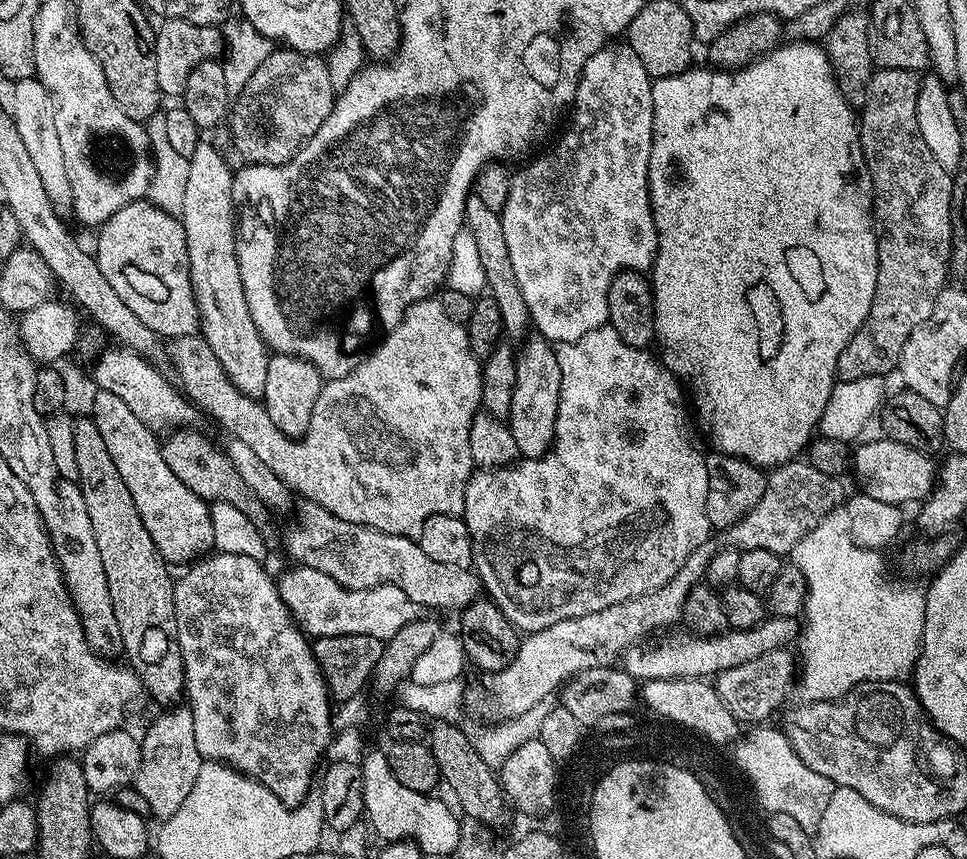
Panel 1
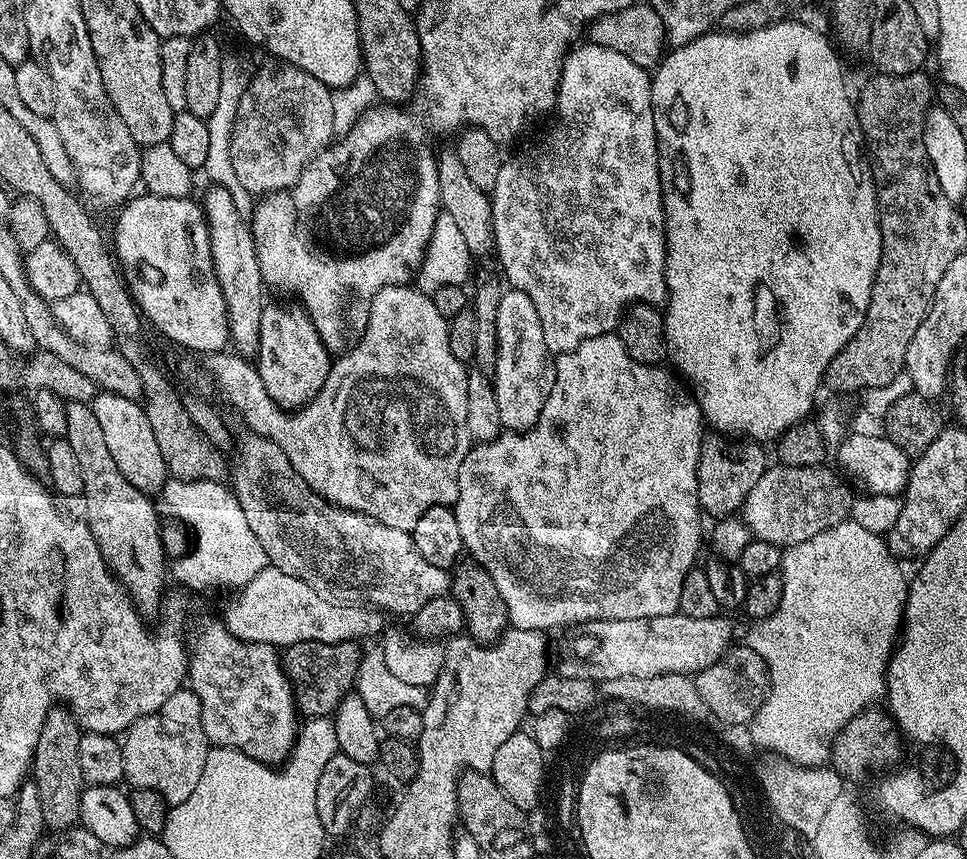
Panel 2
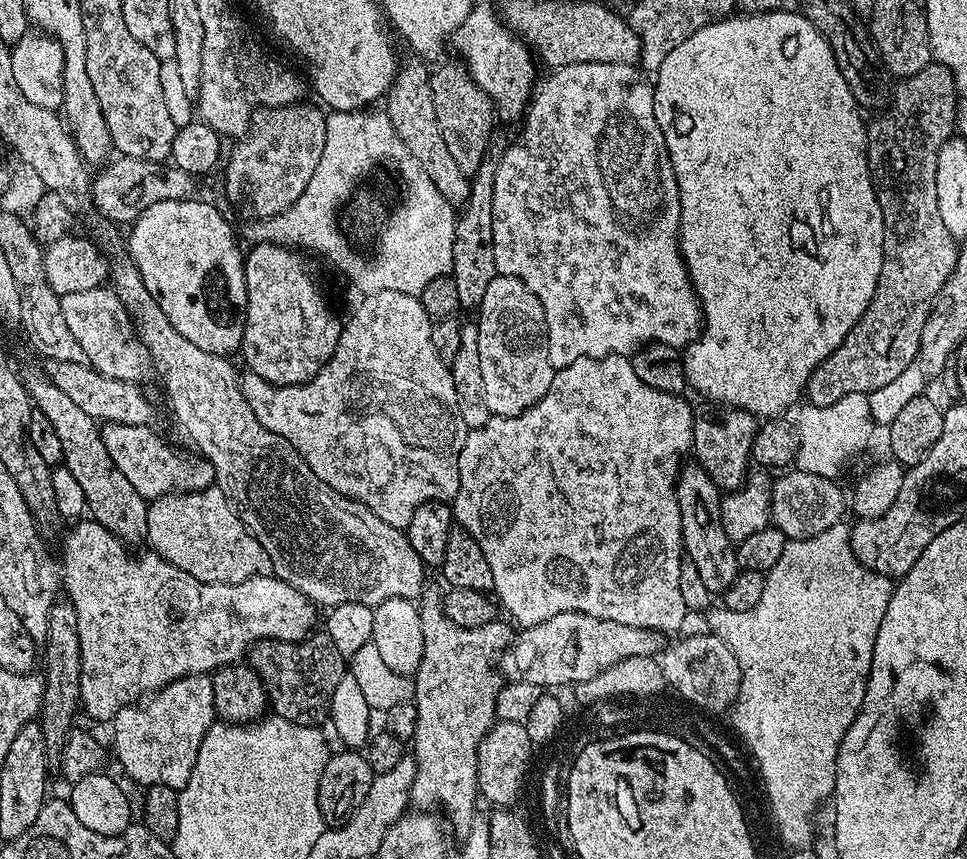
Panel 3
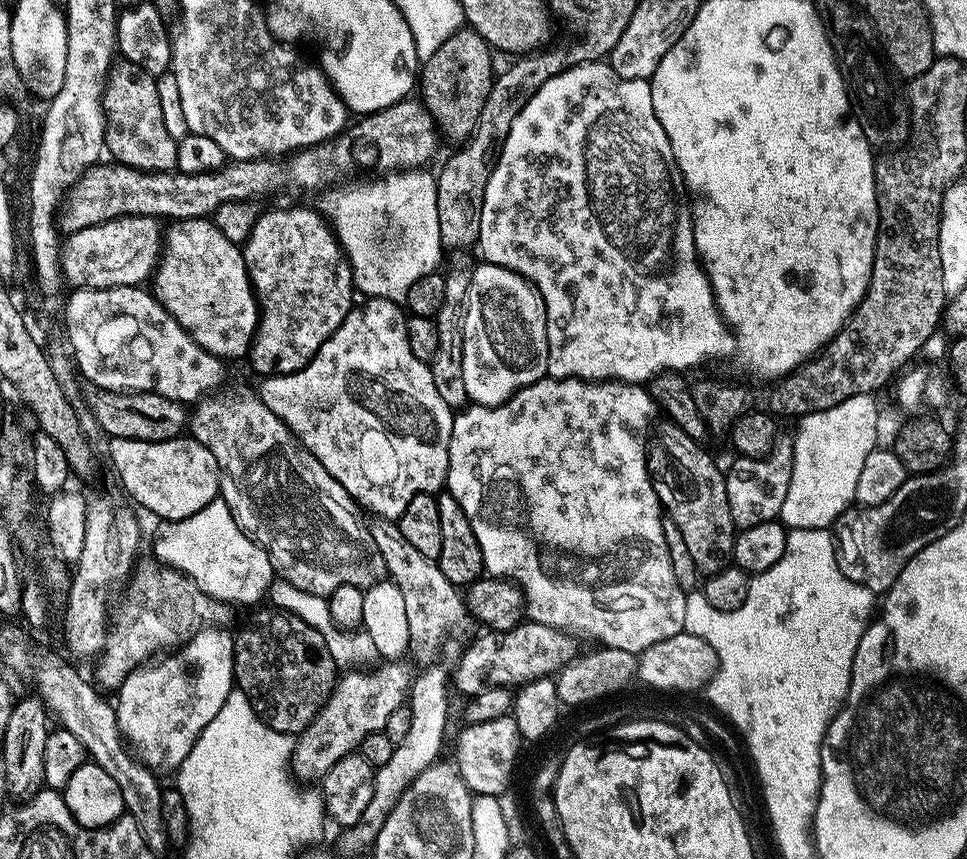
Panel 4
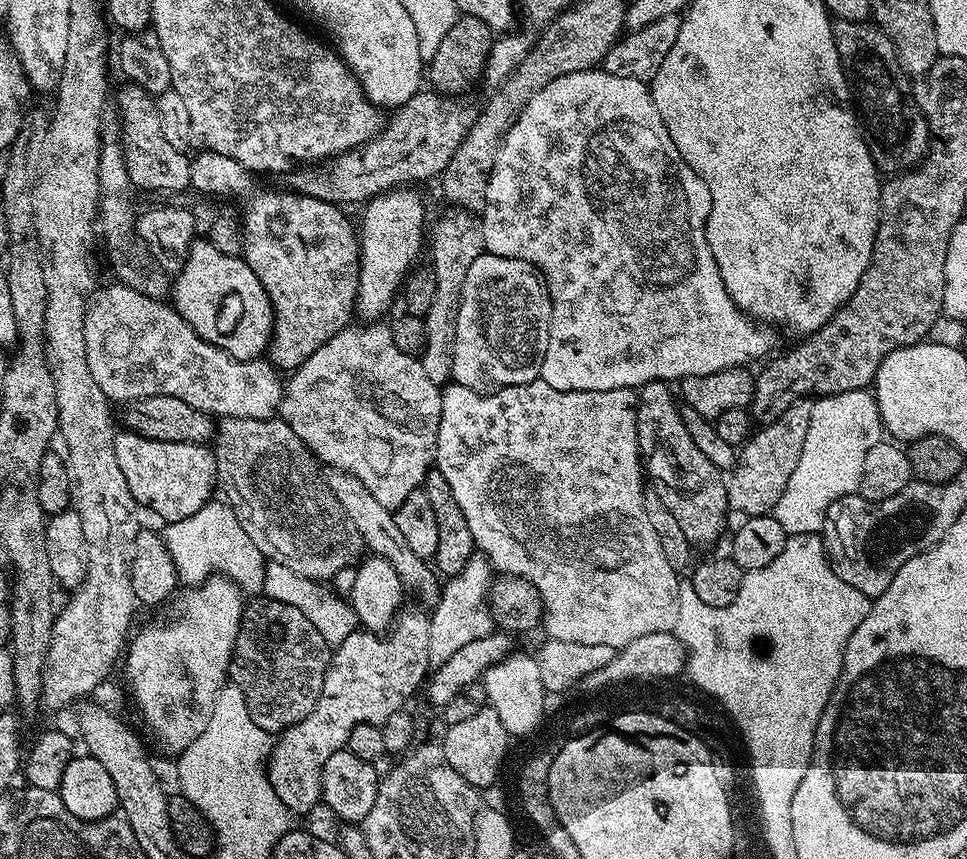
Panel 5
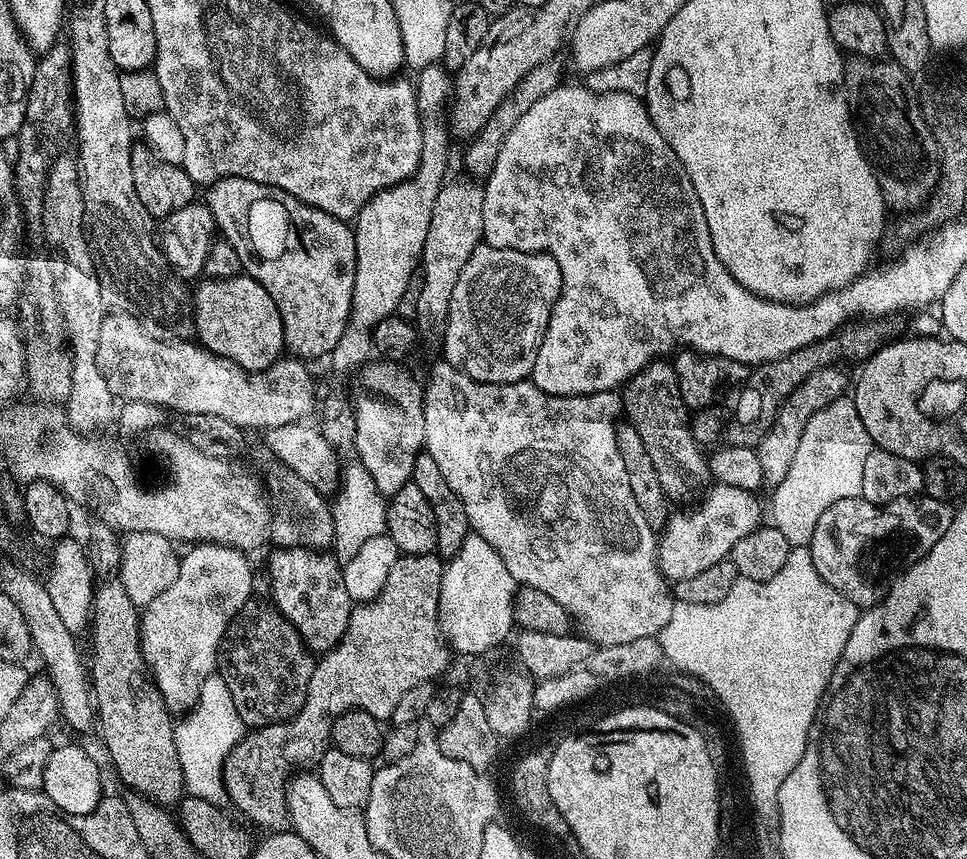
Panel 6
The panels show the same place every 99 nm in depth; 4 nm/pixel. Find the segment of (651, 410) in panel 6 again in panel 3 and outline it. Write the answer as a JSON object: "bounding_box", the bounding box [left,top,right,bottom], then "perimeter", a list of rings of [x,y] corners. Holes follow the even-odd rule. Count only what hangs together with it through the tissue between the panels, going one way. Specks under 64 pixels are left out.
{"bounding_box":[676,463,742,594],"perimeter":[[[688,463],[681,467],[676,482],[678,510],[682,518],[682,548],[693,560],[706,589],[711,594],[723,594],[742,569],[736,557],[736,545],[726,538],[726,530],[722,527],[722,490],[699,464]]]}

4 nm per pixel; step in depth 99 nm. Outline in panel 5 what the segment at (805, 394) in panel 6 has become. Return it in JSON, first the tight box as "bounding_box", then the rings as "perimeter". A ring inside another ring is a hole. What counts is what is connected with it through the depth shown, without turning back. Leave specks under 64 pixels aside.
{"bounding_box":[726,398,813,518],"perimeter":[[[808,398],[794,402],[777,420],[756,430],[760,432],[753,431],[748,439],[744,441],[738,452],[736,467],[726,480],[728,506],[733,513],[735,511],[741,512],[741,517],[747,518],[750,516],[767,516],[774,512],[776,503],[782,498],[787,482],[802,456],[803,443],[806,442],[806,434],[809,433],[810,429],[812,405],[813,401]]]}

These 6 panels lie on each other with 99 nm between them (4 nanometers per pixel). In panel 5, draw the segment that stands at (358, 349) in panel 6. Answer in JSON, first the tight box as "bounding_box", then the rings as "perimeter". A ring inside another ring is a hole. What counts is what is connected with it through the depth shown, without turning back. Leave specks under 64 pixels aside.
{"bounding_box":[355,187,426,322],"perimeter":[[[407,187],[392,189],[391,192],[384,192],[374,199],[367,201],[363,207],[362,220],[358,222],[358,239],[360,241],[360,270],[359,270],[359,294],[356,295],[355,313],[362,317],[363,321],[374,322],[381,319],[392,304],[392,300],[403,287],[408,273],[417,263],[422,246],[426,244],[426,216],[424,204],[421,198],[415,193],[416,190]]]}

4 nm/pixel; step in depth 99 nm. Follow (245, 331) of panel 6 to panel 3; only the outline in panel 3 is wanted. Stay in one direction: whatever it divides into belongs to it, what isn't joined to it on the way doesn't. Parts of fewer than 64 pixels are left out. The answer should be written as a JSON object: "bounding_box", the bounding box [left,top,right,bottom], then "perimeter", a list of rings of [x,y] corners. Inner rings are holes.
{"bounding_box":[126,199,248,356],"perimeter":[[[196,199],[154,202],[154,206],[132,221],[132,233],[126,236],[126,252],[138,266],[146,290],[150,290],[158,306],[162,306],[162,314],[170,318],[170,326],[174,326],[174,330],[178,330],[186,342],[194,342],[198,350],[228,356],[239,349],[244,337],[244,315],[248,305],[244,277],[245,253],[240,252],[241,241],[237,229],[235,232],[228,225],[227,218],[214,205]]]}

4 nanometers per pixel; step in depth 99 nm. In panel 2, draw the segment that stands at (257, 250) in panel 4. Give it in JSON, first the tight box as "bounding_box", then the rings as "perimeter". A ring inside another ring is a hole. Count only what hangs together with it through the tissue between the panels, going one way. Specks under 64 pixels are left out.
{"bounding_box":[254,307,334,410],"perimeter":[[[303,307],[272,308],[262,310],[262,322],[258,330],[258,350],[254,363],[266,386],[266,394],[278,402],[280,408],[299,410],[309,404],[322,390],[334,360],[328,347],[322,342],[318,330]]]}

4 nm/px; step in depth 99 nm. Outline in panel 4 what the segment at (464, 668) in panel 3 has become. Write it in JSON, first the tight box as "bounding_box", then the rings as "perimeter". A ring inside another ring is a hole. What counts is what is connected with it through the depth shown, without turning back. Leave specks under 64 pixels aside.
{"bounding_box":[371,518,474,666],"perimeter":[[[380,518],[375,523],[371,525],[372,537],[386,562],[392,583],[402,590],[402,598],[406,602],[406,623],[410,626],[408,652],[420,666],[435,664],[441,659],[440,651],[447,640],[467,641],[468,631],[474,628],[461,589],[452,584],[446,574],[442,574],[437,561],[418,554],[418,550],[414,550],[414,546],[410,546],[399,531],[393,530],[393,521]],[[391,528],[392,532],[388,532]]]}

